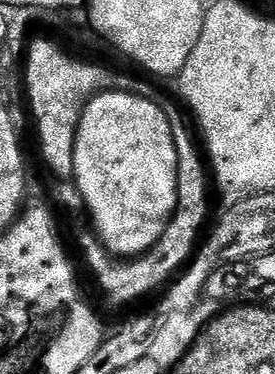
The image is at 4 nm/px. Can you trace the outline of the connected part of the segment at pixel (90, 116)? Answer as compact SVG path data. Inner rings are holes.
M106 90L104 94L97 94L85 106L85 111L81 114L81 123L77 129L77 143L75 144L75 164L73 165L72 177L75 179L77 191L80 194L84 209L88 217L93 217L92 229L95 231L100 243L106 247L109 253L118 259L132 260L140 258L150 248L157 243L159 236L167 228L171 216L177 207L177 169L179 168L179 156L175 148L175 140L171 132L171 124L167 116L161 111L160 105L154 99L144 98L138 94L129 94L126 90Z

